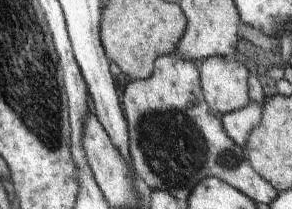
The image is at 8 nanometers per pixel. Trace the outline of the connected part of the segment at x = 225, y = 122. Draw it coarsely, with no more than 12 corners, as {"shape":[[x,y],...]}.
{"shape":[[251,102],[223,114],[225,136],[245,148],[249,130],[261,120],[261,106]]}

